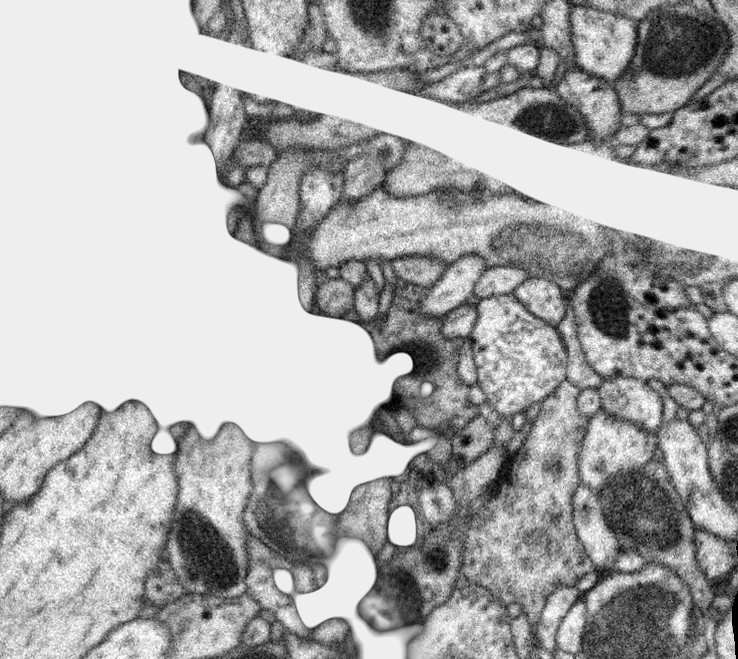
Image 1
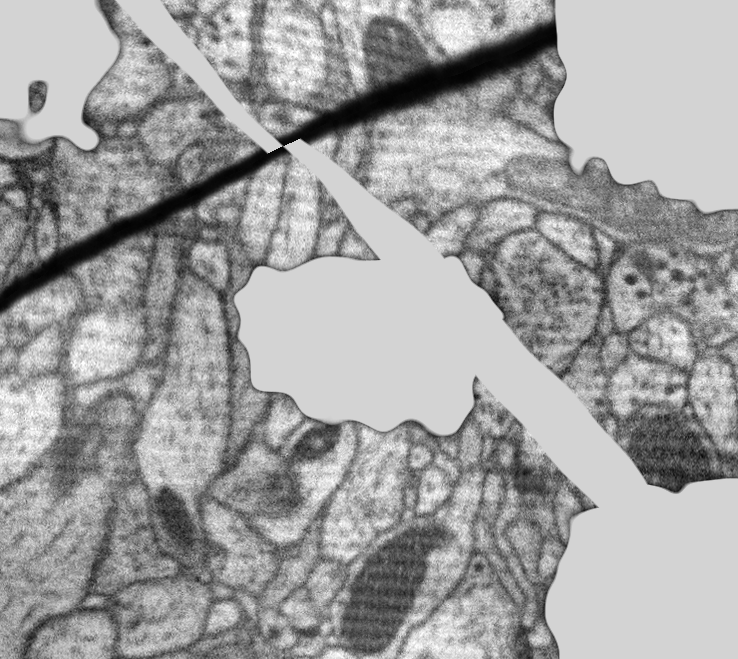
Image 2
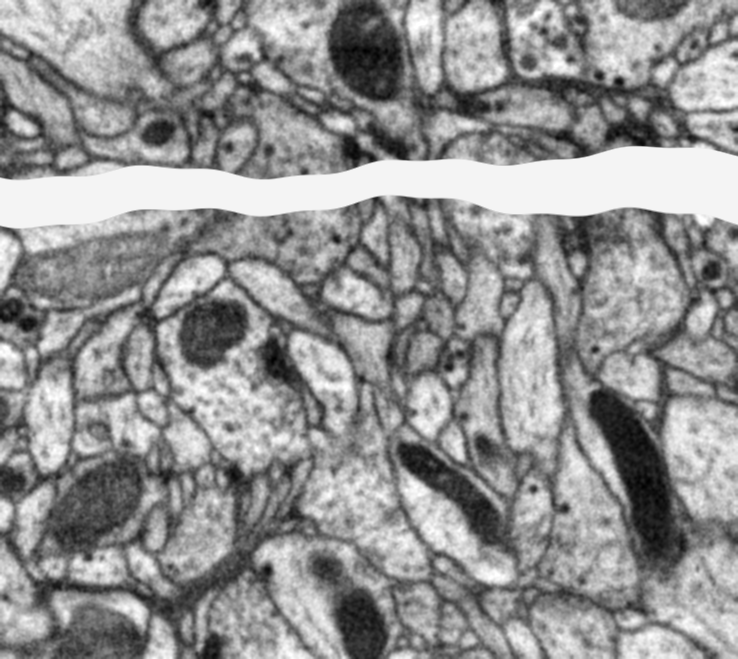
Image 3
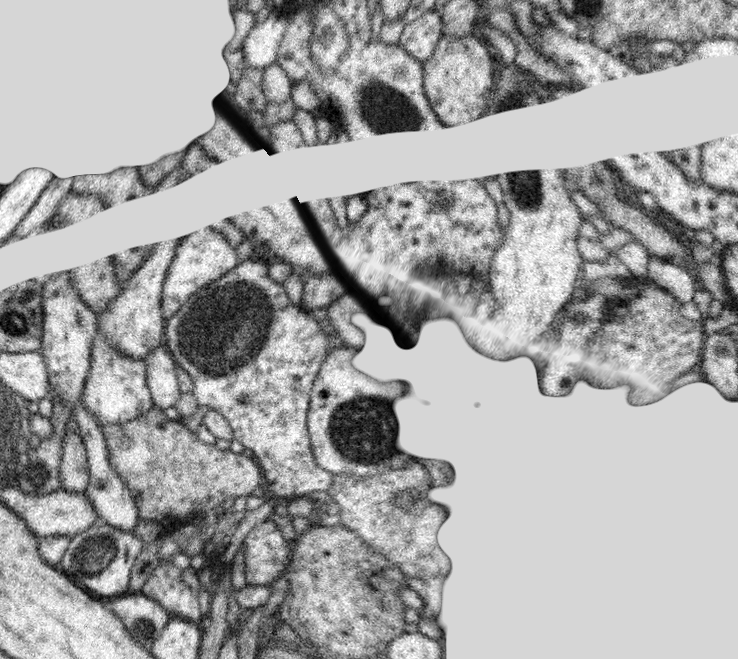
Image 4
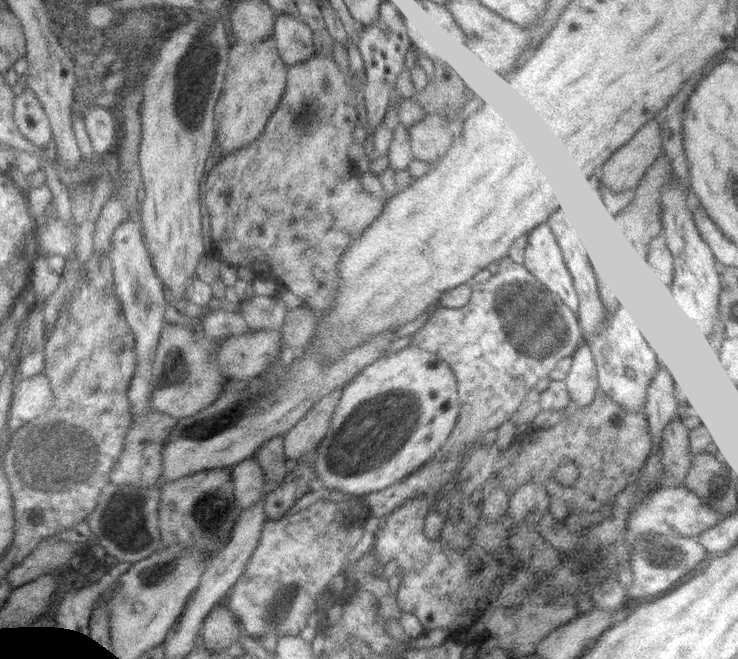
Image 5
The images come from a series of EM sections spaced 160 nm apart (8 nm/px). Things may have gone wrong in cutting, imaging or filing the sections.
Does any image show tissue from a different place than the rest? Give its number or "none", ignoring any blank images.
none

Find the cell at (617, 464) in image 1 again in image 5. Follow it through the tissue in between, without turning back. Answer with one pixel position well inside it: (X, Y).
(624, 348)

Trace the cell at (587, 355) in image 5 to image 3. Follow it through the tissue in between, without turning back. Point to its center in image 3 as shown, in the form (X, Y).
(138, 350)

